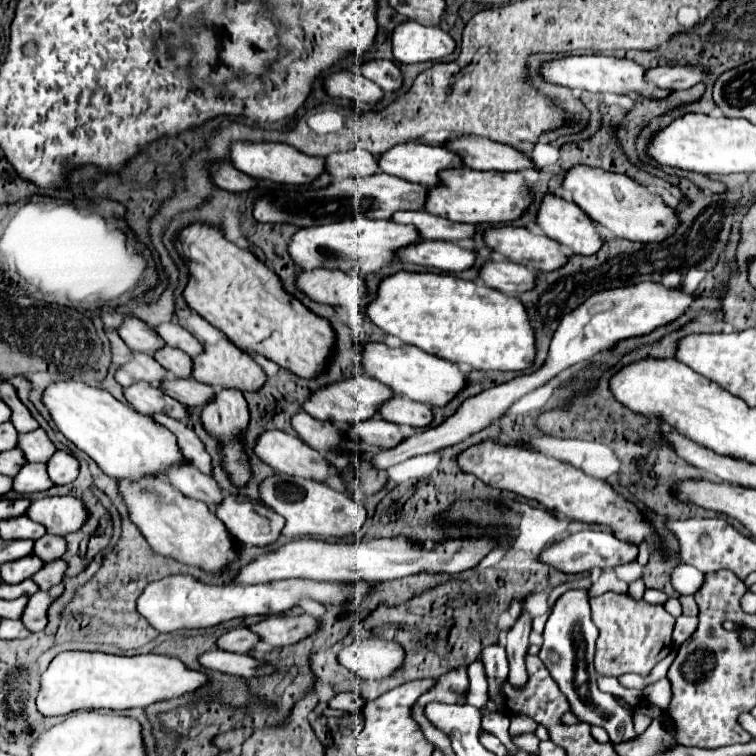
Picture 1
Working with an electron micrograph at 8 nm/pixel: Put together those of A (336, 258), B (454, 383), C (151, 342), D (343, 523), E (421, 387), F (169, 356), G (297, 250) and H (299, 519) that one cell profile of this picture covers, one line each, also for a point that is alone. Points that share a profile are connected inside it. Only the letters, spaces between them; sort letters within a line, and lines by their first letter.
A G
B E
C
D H
F

